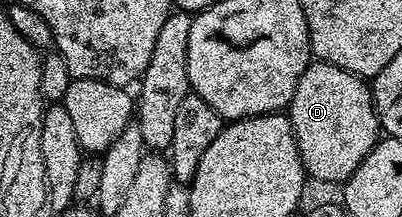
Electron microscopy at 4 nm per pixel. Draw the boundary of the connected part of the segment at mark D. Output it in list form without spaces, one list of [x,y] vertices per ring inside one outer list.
[[[311,60],[304,75],[300,75],[288,116],[302,165],[313,180],[315,177],[318,181],[346,182],[380,139],[371,86],[363,78],[326,61]]]

